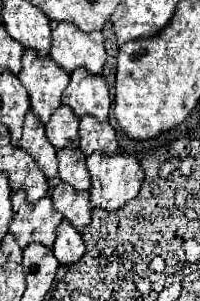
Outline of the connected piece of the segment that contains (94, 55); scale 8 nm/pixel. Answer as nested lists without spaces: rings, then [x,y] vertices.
[[[63,21],[53,29],[51,57],[67,73],[73,73],[77,67],[85,67],[89,73],[101,73],[105,63],[103,33],[83,33],[73,23]]]

